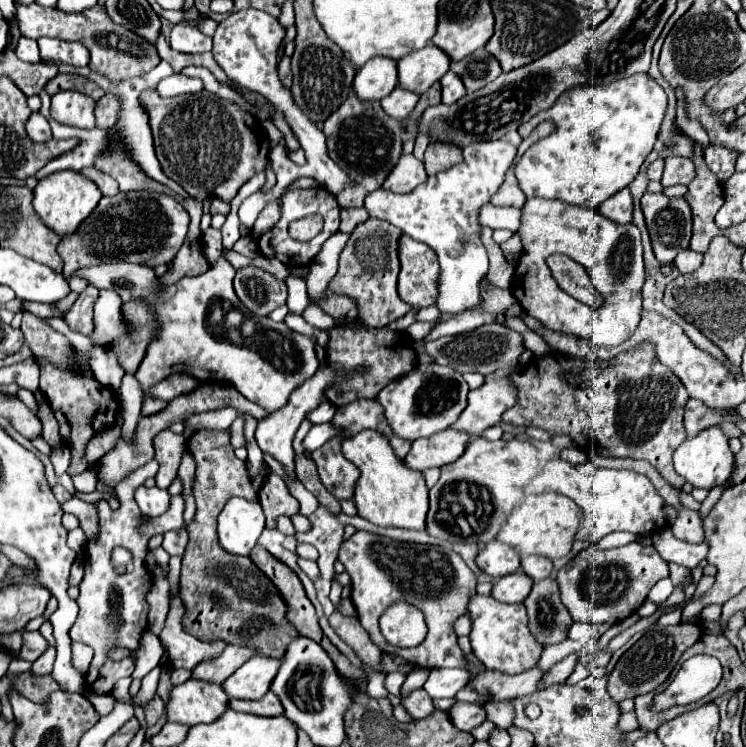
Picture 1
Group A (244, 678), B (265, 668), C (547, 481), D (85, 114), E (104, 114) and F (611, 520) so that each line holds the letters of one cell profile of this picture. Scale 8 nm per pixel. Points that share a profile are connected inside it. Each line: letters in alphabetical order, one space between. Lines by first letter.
A B
C F
D
E

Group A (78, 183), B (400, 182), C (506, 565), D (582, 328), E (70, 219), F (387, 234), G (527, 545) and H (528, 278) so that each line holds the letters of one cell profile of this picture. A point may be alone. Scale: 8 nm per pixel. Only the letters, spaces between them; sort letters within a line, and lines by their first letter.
A E
B
C
D H
F
G

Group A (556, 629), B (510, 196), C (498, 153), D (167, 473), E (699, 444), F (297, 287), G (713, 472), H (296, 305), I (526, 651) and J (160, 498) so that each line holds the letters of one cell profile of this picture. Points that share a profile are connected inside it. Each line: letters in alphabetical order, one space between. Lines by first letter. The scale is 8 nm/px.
A
B
C
D
E G
F H
I
J

